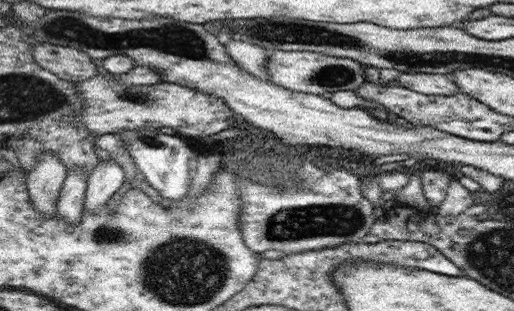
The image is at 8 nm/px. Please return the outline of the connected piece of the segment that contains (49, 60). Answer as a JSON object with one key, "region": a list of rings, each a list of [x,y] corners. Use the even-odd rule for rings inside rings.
{"region":[[[38,43],[32,48],[32,57],[40,67],[77,84],[99,74],[92,58],[76,48]]]}

